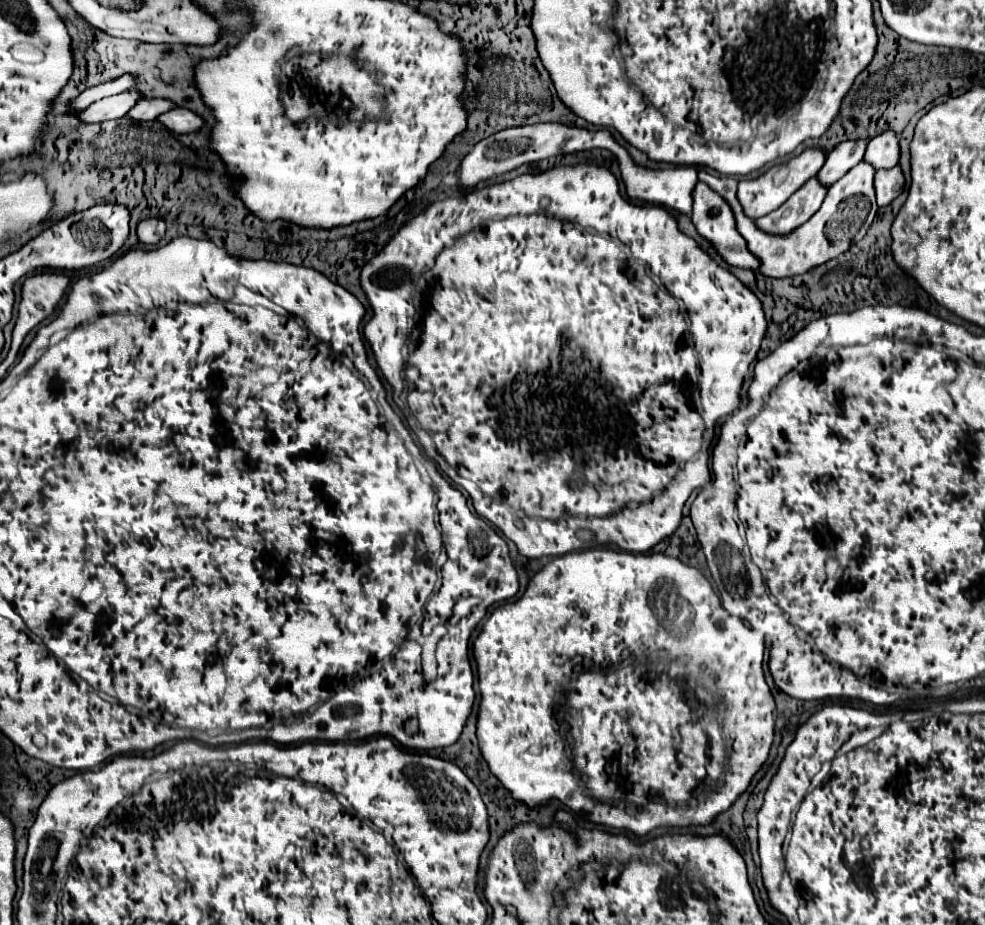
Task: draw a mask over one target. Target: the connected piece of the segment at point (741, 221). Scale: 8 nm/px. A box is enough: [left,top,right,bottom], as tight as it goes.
[699,162,877,278]

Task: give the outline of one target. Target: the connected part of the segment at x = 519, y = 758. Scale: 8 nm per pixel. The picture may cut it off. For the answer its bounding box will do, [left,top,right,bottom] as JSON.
[473,546,775,838]

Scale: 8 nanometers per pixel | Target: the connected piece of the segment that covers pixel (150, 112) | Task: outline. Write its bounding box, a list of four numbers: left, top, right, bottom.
[127,98,173,122]

